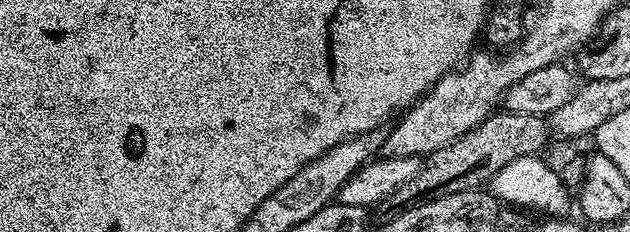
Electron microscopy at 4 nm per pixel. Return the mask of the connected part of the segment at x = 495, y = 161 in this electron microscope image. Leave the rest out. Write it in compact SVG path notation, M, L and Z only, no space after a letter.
M499 110L497 113L489 115L476 129L464 133L456 141L425 156L422 170L418 172L418 175L412 177L412 181L400 185L400 189L396 189L394 193L387 196L384 200L384 207L387 207L387 212L397 213L407 211L409 207L414 207L418 203L439 199L448 193L460 193L481 188L483 185L489 184L494 175L500 169L504 169L504 165L508 165L508 161L516 161L525 155L538 155L547 146L546 131L548 132L548 123L541 115L525 115L519 111Z

